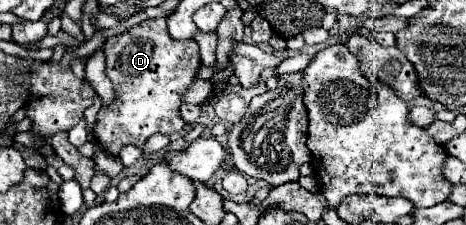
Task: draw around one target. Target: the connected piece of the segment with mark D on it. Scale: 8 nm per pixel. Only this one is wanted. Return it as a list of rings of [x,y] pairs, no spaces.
[[[154,18],[142,22],[140,26],[134,26],[132,30],[120,36],[108,38],[104,44],[104,52],[106,52],[106,76],[114,84],[116,98],[112,100],[112,104],[102,106],[98,112],[96,124],[92,128],[96,142],[106,152],[118,156],[120,150],[128,144],[142,148],[152,134],[170,136],[180,132],[184,128],[184,120],[180,116],[180,104],[182,104],[180,96],[192,84],[200,68],[200,52],[196,40],[174,40],[166,28],[166,18]]]

